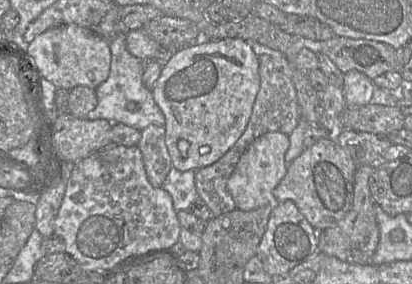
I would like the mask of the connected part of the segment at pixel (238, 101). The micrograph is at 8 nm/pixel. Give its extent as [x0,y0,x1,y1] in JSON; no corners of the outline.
[153,38,260,172]

